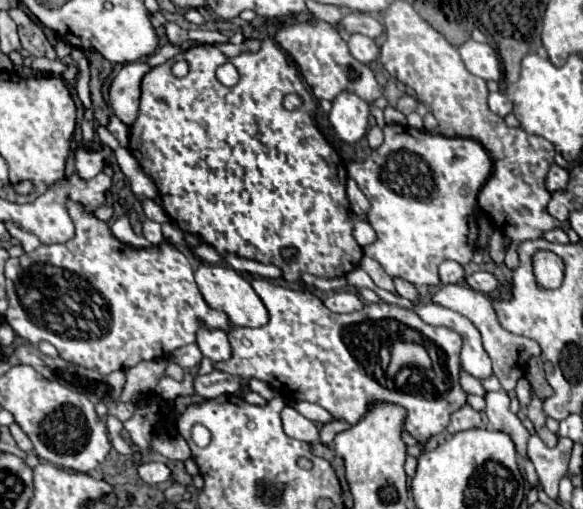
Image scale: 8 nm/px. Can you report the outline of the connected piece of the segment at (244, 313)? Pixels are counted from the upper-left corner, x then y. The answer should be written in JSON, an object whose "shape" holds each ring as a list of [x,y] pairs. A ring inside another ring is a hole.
{"shape":[[[202,264],[196,270],[196,284],[206,300],[206,304],[218,312],[224,312],[232,326],[248,326],[248,328],[260,328],[268,322],[268,312],[250,286],[240,274],[236,274],[230,266],[214,266],[214,264]]]}

